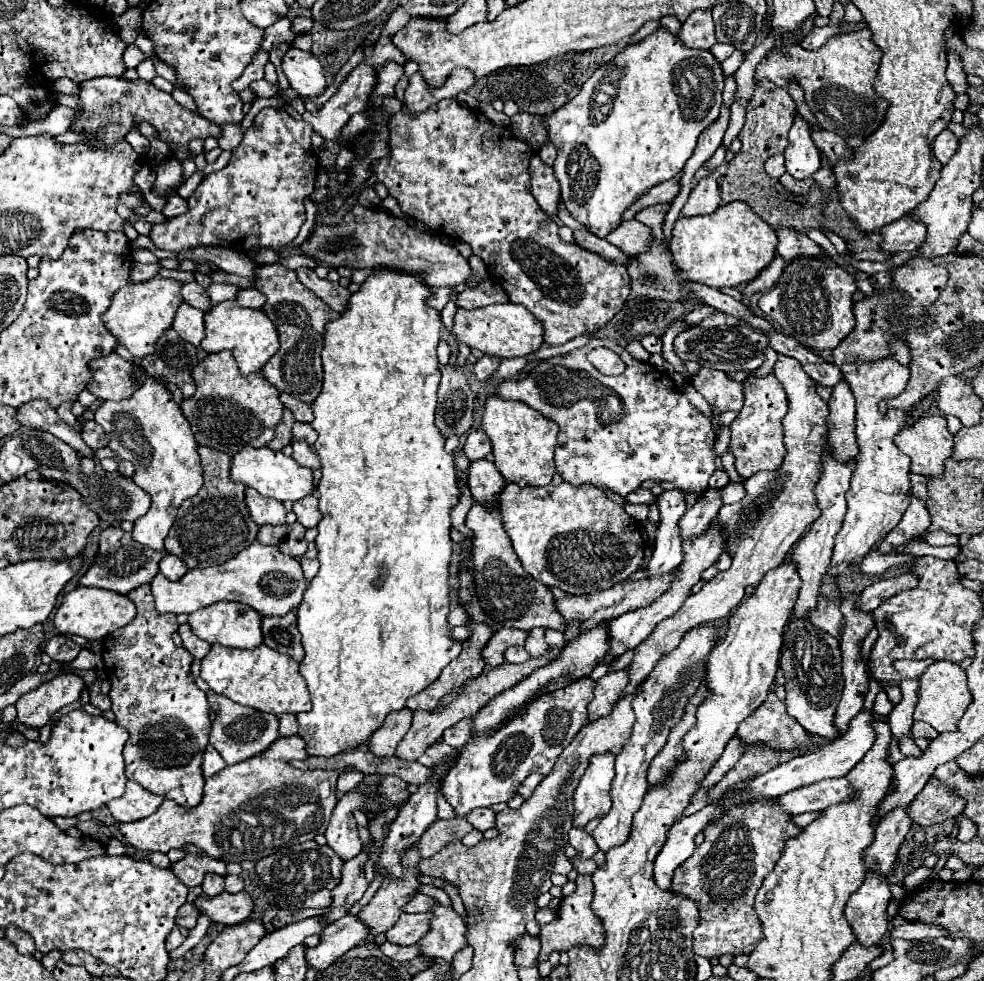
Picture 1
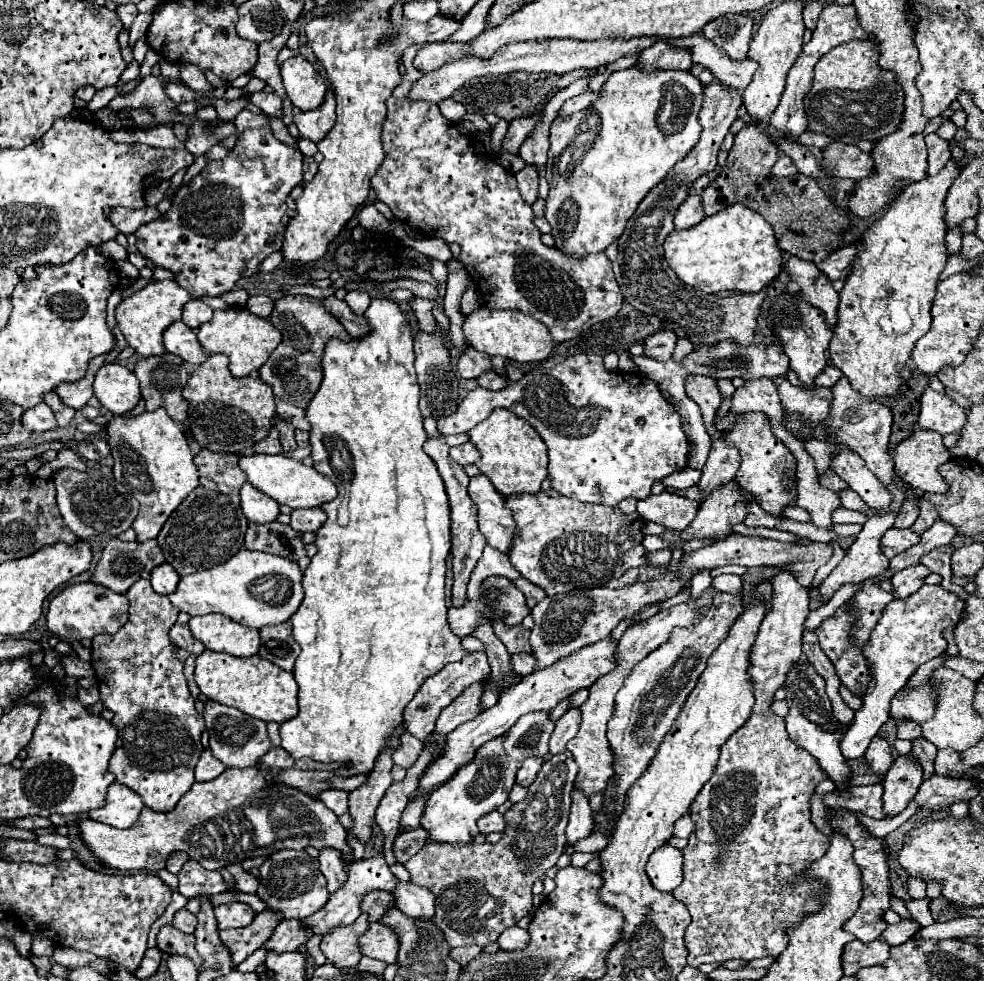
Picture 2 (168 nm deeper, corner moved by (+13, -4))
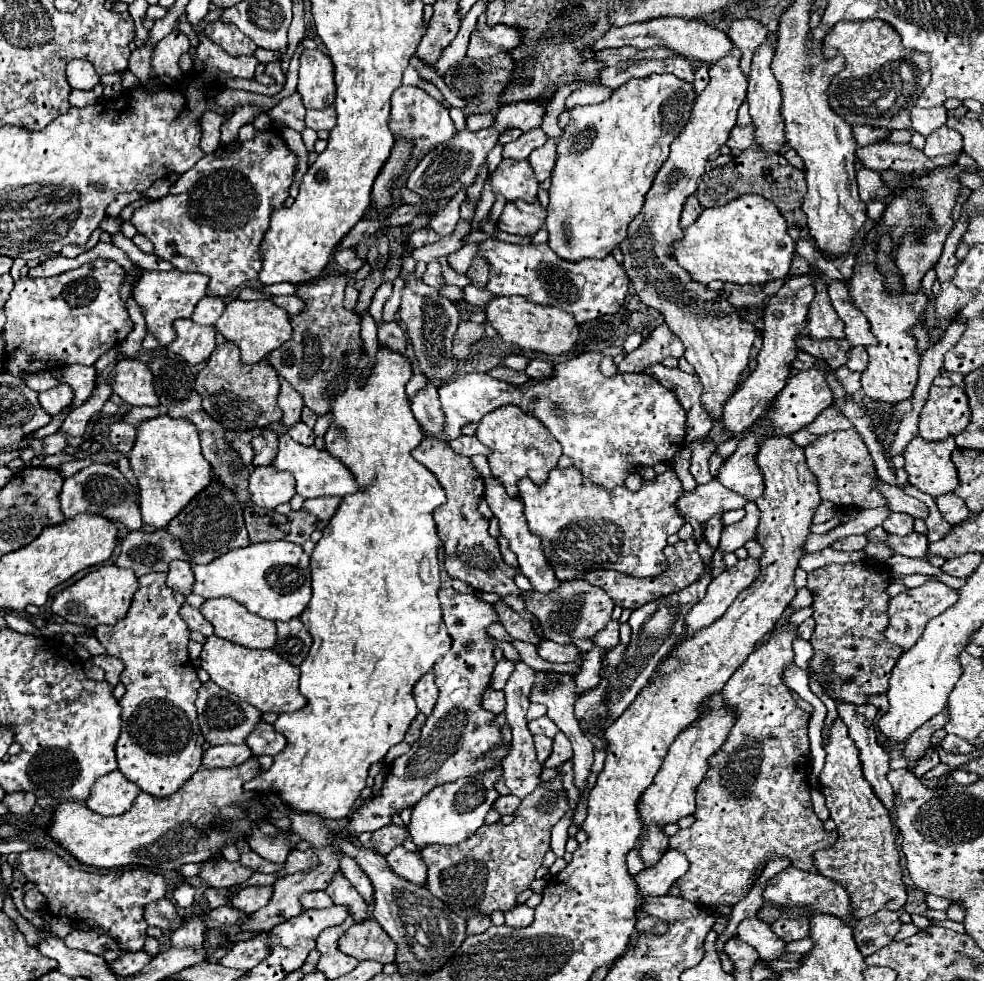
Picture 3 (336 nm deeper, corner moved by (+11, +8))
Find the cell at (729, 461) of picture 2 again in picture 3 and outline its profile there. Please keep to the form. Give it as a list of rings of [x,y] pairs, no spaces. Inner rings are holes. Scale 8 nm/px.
[[[812,272],[792,276],[786,280],[786,284],[770,298],[770,304],[764,312],[764,328],[762,328],[762,350],[758,354],[758,366],[754,372],[748,374],[748,378],[738,386],[734,396],[726,402],[726,410],[722,412],[722,424],[728,434],[732,432],[746,432],[756,418],[764,412],[766,404],[770,404],[776,394],[786,386],[788,380],[788,362],[796,358],[796,344],[794,336],[800,332],[798,324],[808,316],[806,308],[810,306],[810,300],[814,300],[814,276]]]

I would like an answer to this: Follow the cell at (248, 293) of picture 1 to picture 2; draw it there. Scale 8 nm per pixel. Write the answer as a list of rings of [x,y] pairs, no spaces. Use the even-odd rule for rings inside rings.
[[[252,296],[246,304],[246,308],[256,314],[256,316],[262,316],[262,318],[268,318],[270,312],[274,310],[274,300],[268,298],[268,296]]]

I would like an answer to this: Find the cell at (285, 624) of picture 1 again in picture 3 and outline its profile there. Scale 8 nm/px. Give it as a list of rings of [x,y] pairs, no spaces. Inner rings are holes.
[[[298,618],[294,620],[286,620],[286,622],[274,622],[276,624],[276,644],[274,650],[286,658],[290,664],[298,666],[310,650],[312,638],[308,634],[308,630],[302,626],[302,622]]]

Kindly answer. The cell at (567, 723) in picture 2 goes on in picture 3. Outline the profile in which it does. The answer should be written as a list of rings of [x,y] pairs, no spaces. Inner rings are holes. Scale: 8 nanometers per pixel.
[[[558,732],[556,736],[554,736],[554,748],[552,748],[552,754],[548,756],[548,760],[544,762],[544,766],[546,768],[556,768],[556,766],[560,766],[562,762],[566,762],[566,760],[570,760],[572,758],[572,746],[570,746],[570,740],[562,734],[562,732]]]

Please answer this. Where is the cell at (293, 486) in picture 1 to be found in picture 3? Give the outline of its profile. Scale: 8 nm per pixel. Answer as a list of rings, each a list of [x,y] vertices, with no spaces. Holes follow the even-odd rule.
[[[288,434],[280,436],[280,450],[272,460],[272,468],[278,472],[290,472],[296,480],[296,492],[302,498],[320,498],[320,496],[346,496],[358,492],[358,484],[350,470],[330,456],[326,450],[316,450],[314,446],[302,446],[294,442]]]

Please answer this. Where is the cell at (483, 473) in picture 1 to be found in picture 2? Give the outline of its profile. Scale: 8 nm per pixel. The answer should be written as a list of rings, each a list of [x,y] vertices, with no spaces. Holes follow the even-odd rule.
[[[486,476],[470,478],[470,496],[478,506],[478,524],[480,532],[486,536],[488,544],[504,554],[510,554],[516,522],[512,512],[506,508],[504,498],[496,492],[492,482]]]

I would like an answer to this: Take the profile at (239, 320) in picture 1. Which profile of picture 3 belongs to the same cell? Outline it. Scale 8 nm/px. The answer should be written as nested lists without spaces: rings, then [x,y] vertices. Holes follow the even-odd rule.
[[[232,300],[226,304],[224,314],[214,324],[216,332],[240,348],[240,358],[244,364],[254,364],[264,360],[272,350],[282,346],[292,336],[292,326],[288,322],[288,312],[278,308],[272,300]]]

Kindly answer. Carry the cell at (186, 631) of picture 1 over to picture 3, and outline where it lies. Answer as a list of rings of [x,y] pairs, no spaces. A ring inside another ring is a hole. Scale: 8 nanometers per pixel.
[[[184,604],[184,606],[180,608],[180,616],[182,616],[182,620],[188,624],[188,628],[190,628],[190,630],[200,632],[200,634],[204,634],[206,638],[214,634],[214,632],[212,632],[212,626],[210,626],[210,624],[208,624],[208,620],[200,614],[200,610],[198,610],[198,608],[192,608],[192,606]]]

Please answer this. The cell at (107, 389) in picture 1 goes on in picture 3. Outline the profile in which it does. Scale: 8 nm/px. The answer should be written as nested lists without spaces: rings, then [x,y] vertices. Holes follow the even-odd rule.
[[[124,358],[112,370],[110,388],[118,394],[126,404],[132,406],[158,406],[158,396],[152,386],[152,372],[146,364]]]

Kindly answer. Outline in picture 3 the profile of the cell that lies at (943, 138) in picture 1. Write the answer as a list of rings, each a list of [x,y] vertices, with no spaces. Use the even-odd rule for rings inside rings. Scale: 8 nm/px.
[[[940,126],[930,136],[926,136],[924,154],[928,158],[952,154],[952,152],[960,152],[960,150],[962,150],[962,136],[956,130],[950,130],[948,126]]]

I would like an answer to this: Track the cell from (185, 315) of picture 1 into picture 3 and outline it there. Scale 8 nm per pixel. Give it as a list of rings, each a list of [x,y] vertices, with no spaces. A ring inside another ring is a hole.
[[[188,318],[174,320],[176,340],[166,350],[182,356],[190,364],[206,362],[216,346],[216,330],[212,326],[198,326]]]

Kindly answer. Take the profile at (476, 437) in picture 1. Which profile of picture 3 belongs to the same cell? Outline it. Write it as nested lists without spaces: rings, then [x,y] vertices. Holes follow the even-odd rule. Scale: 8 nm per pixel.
[[[458,436],[454,440],[448,442],[450,448],[454,452],[458,452],[460,456],[474,456],[474,454],[484,454],[488,456],[490,454],[490,448],[486,448],[476,436]]]

